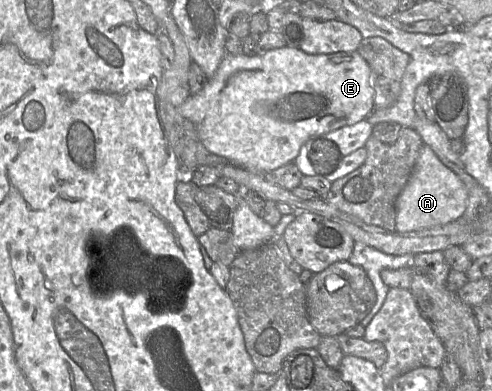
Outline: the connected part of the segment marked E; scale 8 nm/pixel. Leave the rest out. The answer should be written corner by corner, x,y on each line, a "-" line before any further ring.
286,45
263,55
226,54
203,89
191,94
178,112
195,125
208,151
227,158
237,167
265,173
293,162
309,138
367,119
375,109
374,96
370,67
358,51
307,54

